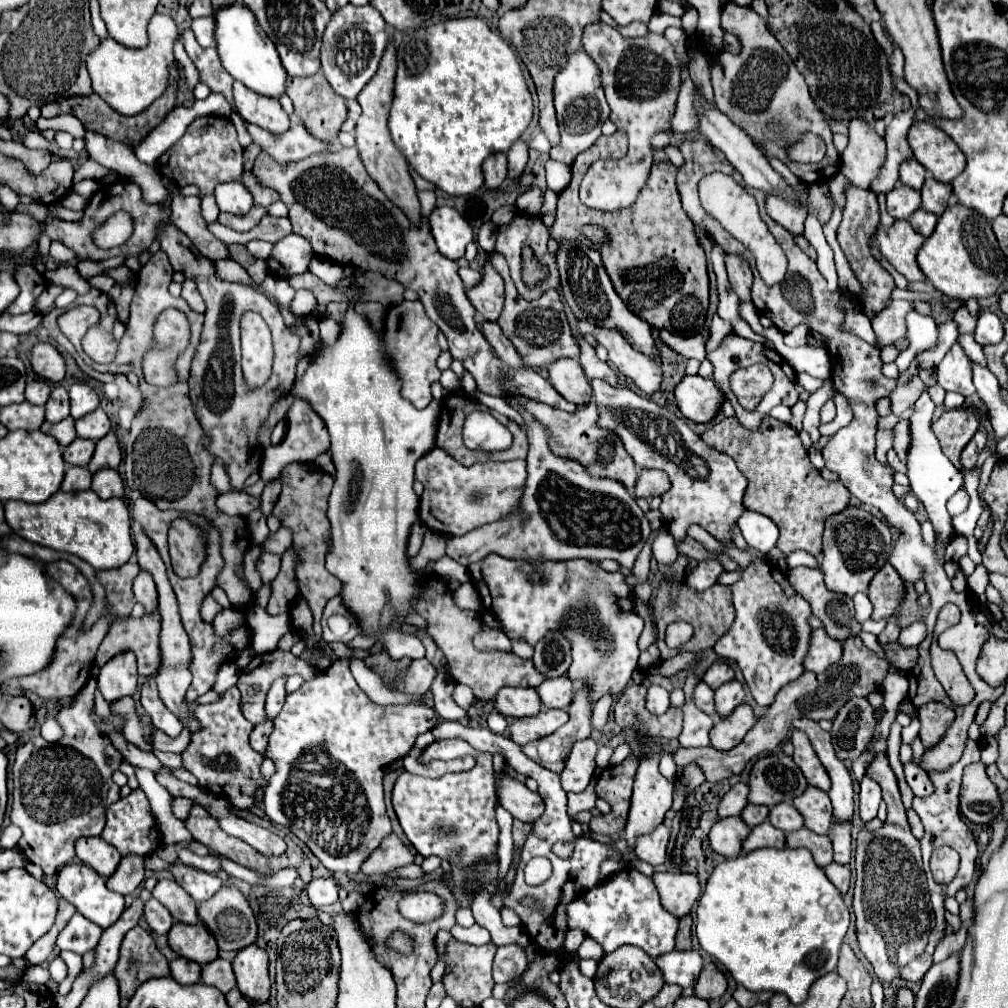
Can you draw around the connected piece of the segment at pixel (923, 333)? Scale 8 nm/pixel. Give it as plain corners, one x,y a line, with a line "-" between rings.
910,310
906,314
906,338
908,338
908,348
900,352
895,364
900,368
900,372
910,364
912,358
916,358
920,352
928,352
936,348
938,344
938,330
936,322
932,316
920,314
916,310

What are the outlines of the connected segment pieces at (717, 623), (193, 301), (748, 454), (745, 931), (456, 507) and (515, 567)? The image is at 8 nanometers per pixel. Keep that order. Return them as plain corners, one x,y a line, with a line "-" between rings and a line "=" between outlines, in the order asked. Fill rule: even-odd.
662,582
656,594
656,624
658,624
658,648
662,652
662,658
672,658
682,650
688,652
702,652
708,650
716,644
716,640
730,630
732,620
734,620
734,606
732,606
732,594
728,588
710,588
710,592
696,592
696,590
680,590
680,596
674,604
672,610
668,610
668,584
-
672,622
688,622
694,628
694,636
690,638
690,642
686,642
680,650
672,650
668,646
664,646
664,634
666,634
666,626
=
186,280
184,282
184,288
182,288
182,298
192,306
192,310
196,312
204,312
204,302
202,302
202,296
198,294
198,288
194,286
194,280
=
724,418
702,434
702,440
734,458
740,472
748,478
748,488
744,494
744,506
748,510
766,514
778,528
778,548
790,554
798,548
808,550
818,556
822,552
822,530
824,518
844,510
850,500
846,486
836,480
828,482
810,464
800,436
792,426
786,426
774,418
764,418
760,430
750,432
738,424
736,418
=
758,848
740,854
734,860
718,864
706,882
706,890
696,908
696,936
700,946
718,962
722,962
738,984
748,990
782,992
792,1004
800,1004
808,996
810,984
836,970
840,944
850,924
848,908
838,888
816,866
806,848
=
434,448
418,460
416,478
424,484
424,494
420,500
422,522
436,532
448,536
463,536
470,530
476,530
478,526
498,522
520,510
520,498
526,486
526,460
486,462
466,468
444,450
-
474,492
482,494
480,500
472,500
=
488,554
482,562
468,566
472,574
472,584
476,586
482,604
488,612
496,616
496,620
502,624
504,634
510,640
526,640
530,646
536,646
550,630
562,630
562,634
568,634
570,646
572,646
572,664
568,668
568,678
574,684
586,686
590,692
592,704
596,704
602,696
610,694
612,698
618,698
626,684
630,682
632,672
638,664
638,636
644,628
644,620
638,616
634,608
634,592
628,586
624,574
610,574
600,564
590,560
566,560
566,562
540,562
540,566
532,566
532,562
520,560
520,558
504,558
500,554
-
532,570
540,570
548,576
548,584
544,586
532,586
526,582
526,576

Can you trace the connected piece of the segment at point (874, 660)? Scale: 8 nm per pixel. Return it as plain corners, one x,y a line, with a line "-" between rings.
850,636
844,642
844,654
842,660
838,664
834,664
832,668
828,668
822,674
816,672
804,672
798,680
786,684
774,700
774,706
768,708
768,712
758,718
758,722
754,724
754,728
744,736
744,740
734,746
728,752
720,752
712,746
708,748
678,748
674,752
674,760
680,768
684,768
690,762
696,762
704,774
708,782
720,782
724,778
730,778
734,774
740,774
744,770
744,766
758,754
764,752
774,752
778,746
782,746
788,738
790,738
790,730
792,730
792,720
794,716
806,716
812,718
816,722
820,720
834,720
836,712
852,698
852,696
868,696
870,692
878,690
878,686
882,684
882,678
888,672
888,662
878,658
872,650
868,650
862,640
858,636

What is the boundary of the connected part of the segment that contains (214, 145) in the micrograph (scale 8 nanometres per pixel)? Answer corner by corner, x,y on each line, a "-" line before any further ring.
200,116
188,126
186,134
166,154
158,158
156,168
162,176
176,182
178,186
194,184
200,188
202,196
208,196
214,194
216,184
240,180
244,164
242,152
244,150
236,138
236,130
230,120
220,116

